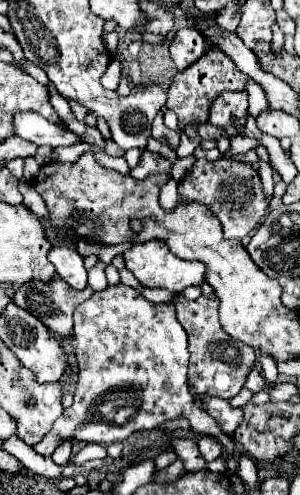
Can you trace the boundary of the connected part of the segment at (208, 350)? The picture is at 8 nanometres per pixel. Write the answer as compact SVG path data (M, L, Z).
M175 294L171 298L171 304L175 306L177 320L185 328L189 336L189 384L195 388L195 398L205 396L221 396L221 398L233 398L243 388L247 374L255 366L255 352L251 346L231 338L219 324L219 300L217 296L199 296L197 300L187 300L183 294Z

